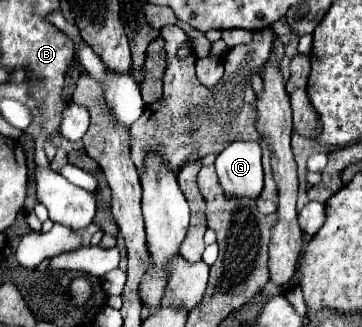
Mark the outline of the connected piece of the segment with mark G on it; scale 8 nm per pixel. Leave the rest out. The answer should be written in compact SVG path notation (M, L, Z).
M231 143L217 155L215 169L229 197L257 199L263 189L259 143Z

